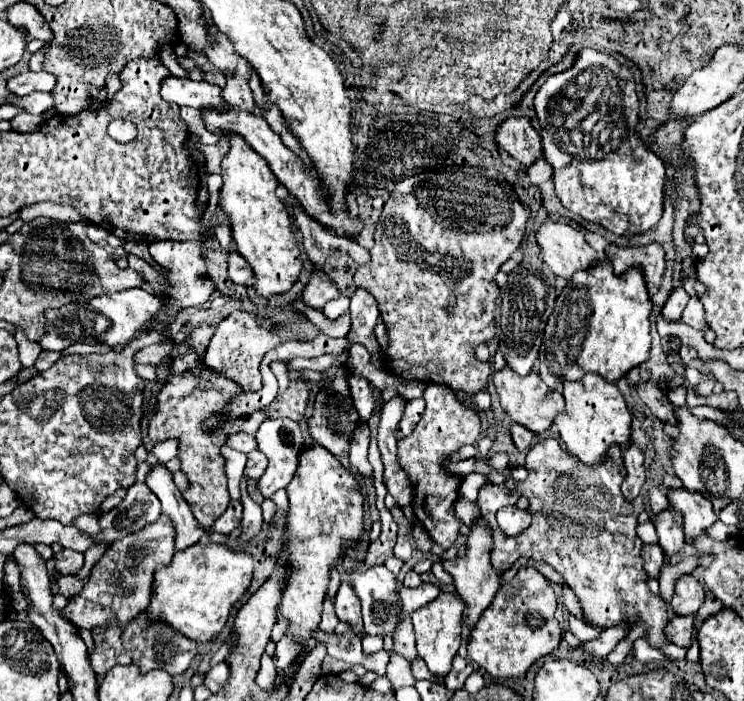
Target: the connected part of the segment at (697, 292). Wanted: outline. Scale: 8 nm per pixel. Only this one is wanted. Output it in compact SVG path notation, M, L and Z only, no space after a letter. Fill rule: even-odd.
M696 277L684 279L684 289L686 289L686 293L688 293L690 297L700 297L700 295L706 291L706 287L704 287Z

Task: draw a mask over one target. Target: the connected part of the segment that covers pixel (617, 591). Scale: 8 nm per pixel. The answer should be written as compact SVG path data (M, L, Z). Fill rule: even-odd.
M544 439L536 447L532 447L526 455L526 471L528 479L522 483L516 483L514 489L508 489L506 485L494 485L484 483L478 495L478 505L482 509L482 515L490 523L494 531L494 549L492 549L492 563L498 573L508 571L516 559L536 559L552 565L568 583L568 587L574 591L574 595L580 599L580 605L584 609L586 619L598 627L606 629L614 623L628 619L638 621L642 619L648 625L646 639L652 647L662 647L670 641L666 641L666 635L662 633L662 625L668 621L668 607L662 601L660 595L654 595L648 589L646 571L642 567L642 539L636 535L638 515L644 511L644 499L638 497L636 501L628 503L620 493L620 483L624 479L624 463L620 449L612 449L610 457L602 465L582 465L574 455L564 451L556 439ZM518 497L526 497L530 501L530 511L534 515L534 523L530 529L520 533L518 537L506 537L496 523L496 513L499 508L514 505Z

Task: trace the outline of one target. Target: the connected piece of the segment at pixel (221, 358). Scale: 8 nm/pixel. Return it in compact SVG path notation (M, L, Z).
M234 311L230 313L226 319L220 321L214 337L210 339L208 343L208 349L206 349L206 357L204 357L204 363L232 379L234 383L238 383L242 387L242 391L260 391L262 389L262 375L260 375L260 361L262 357L278 347L280 343L284 341L292 341L292 339L298 339L298 341L310 341L314 339L316 335L320 333L320 329L316 325L312 325L304 315L296 317L294 323L290 327L284 327L284 329L272 329L268 321L264 321L262 317L254 315L254 313L242 313L242 311Z

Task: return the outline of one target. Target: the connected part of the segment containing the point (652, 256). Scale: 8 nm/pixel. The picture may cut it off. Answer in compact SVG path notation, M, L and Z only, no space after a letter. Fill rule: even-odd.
M658 243L646 247L618 247L608 245L606 257L610 257L614 273L626 273L630 267L638 267L644 275L650 295L658 293L664 275L664 249Z

